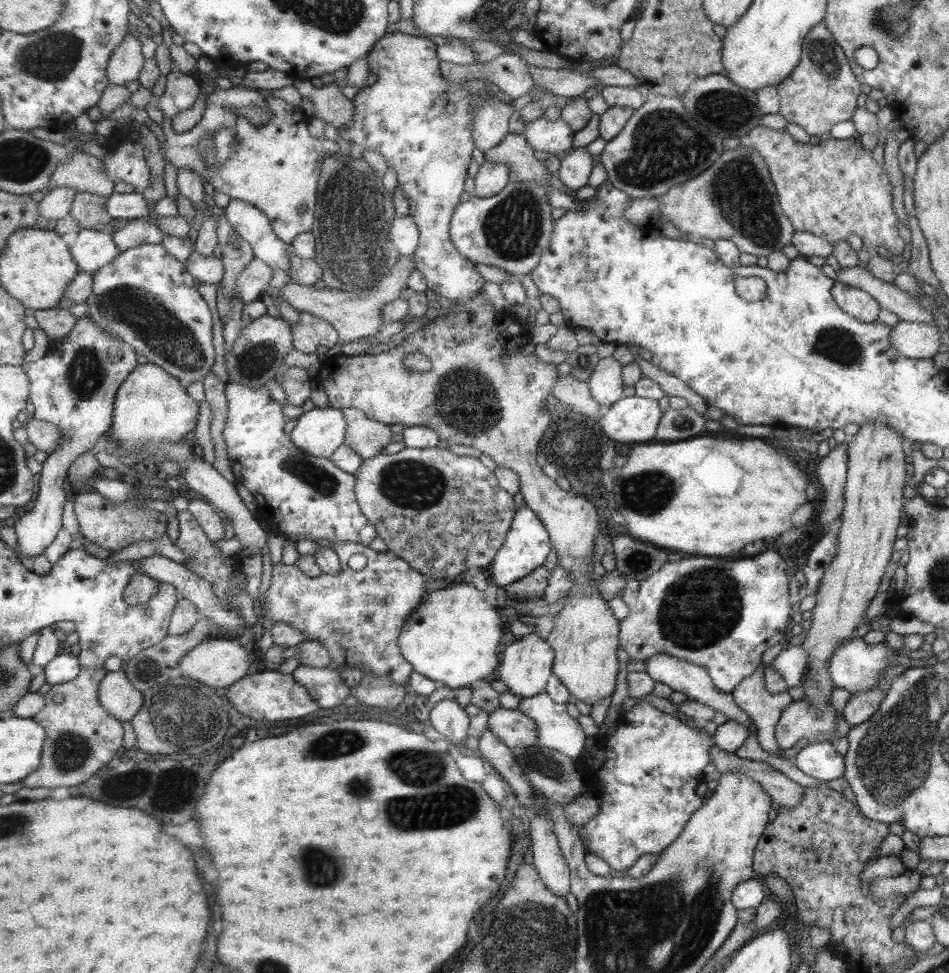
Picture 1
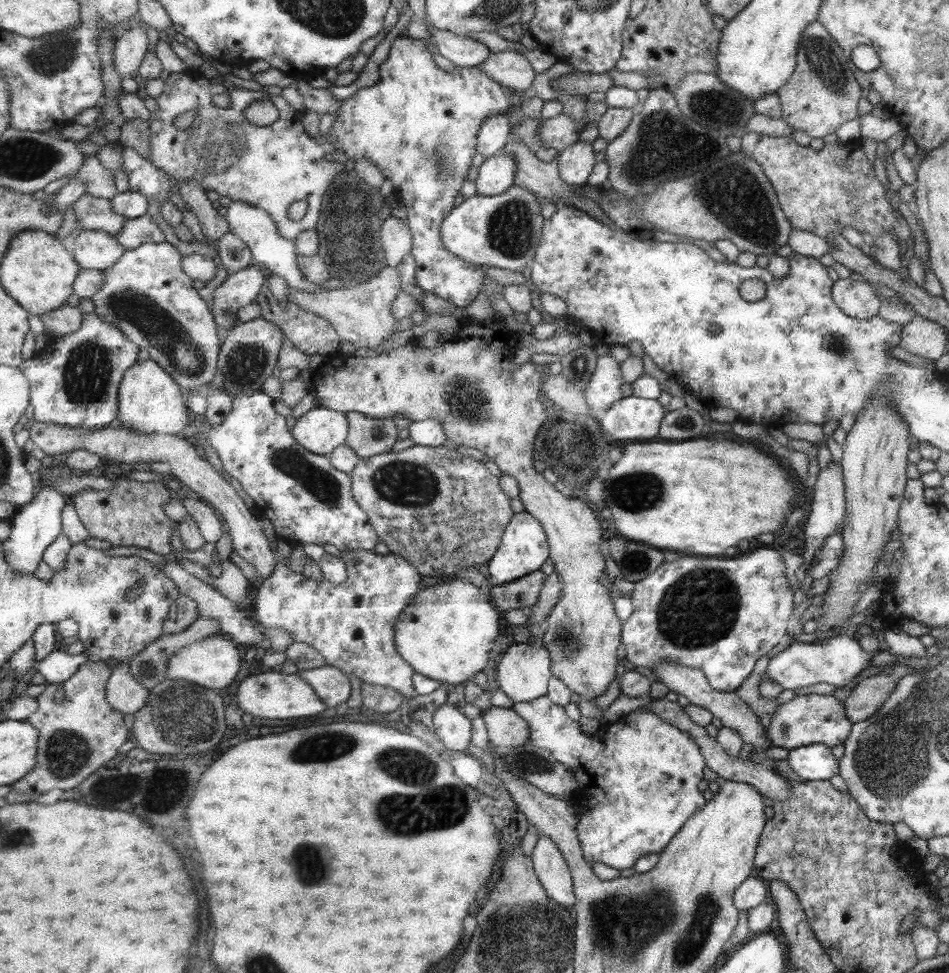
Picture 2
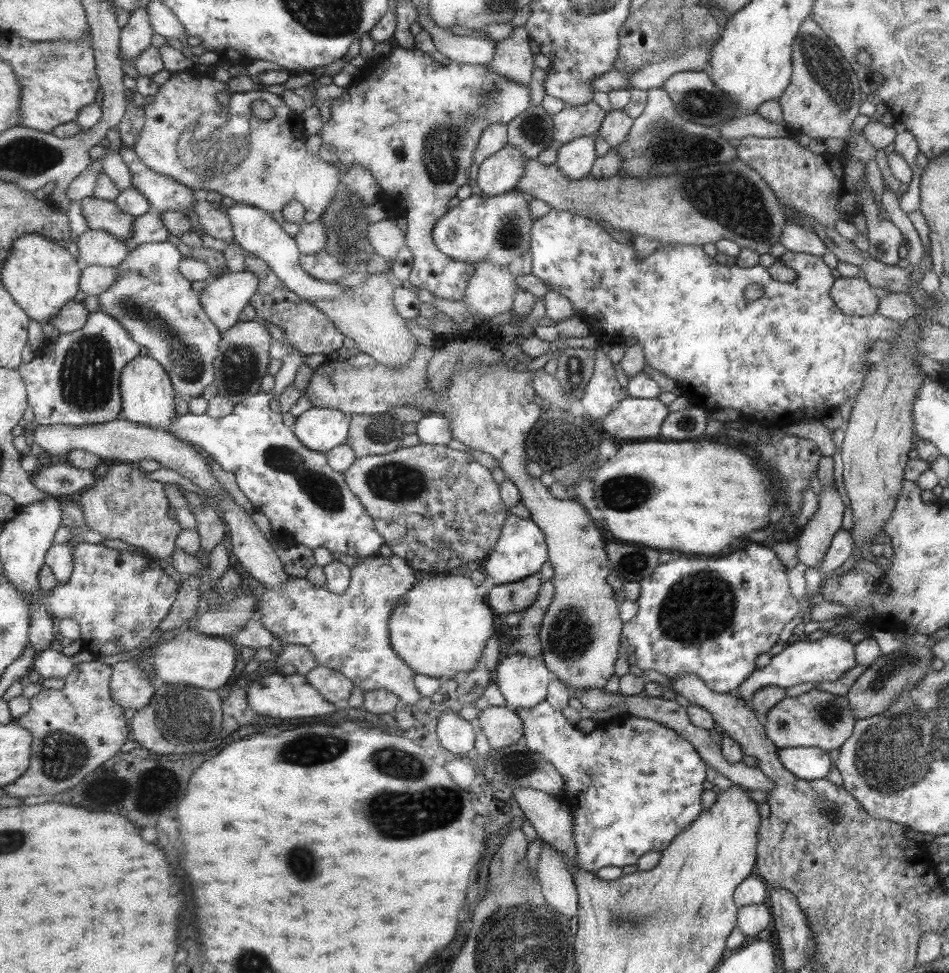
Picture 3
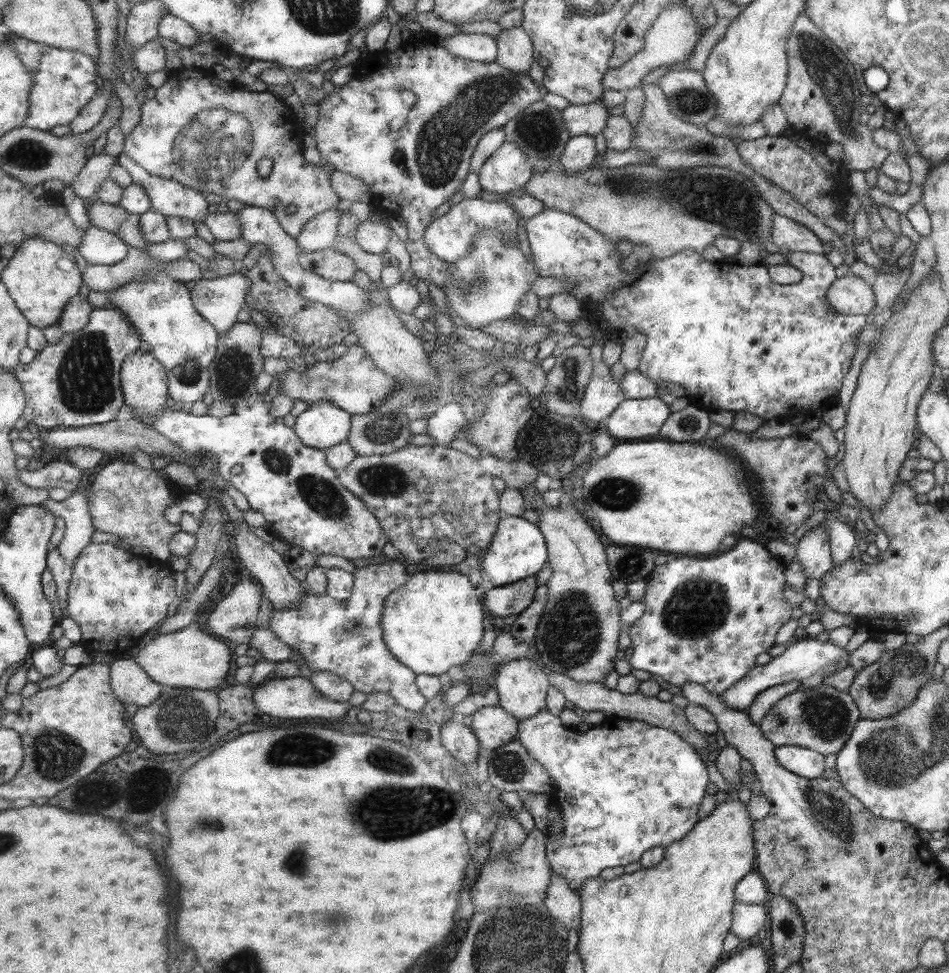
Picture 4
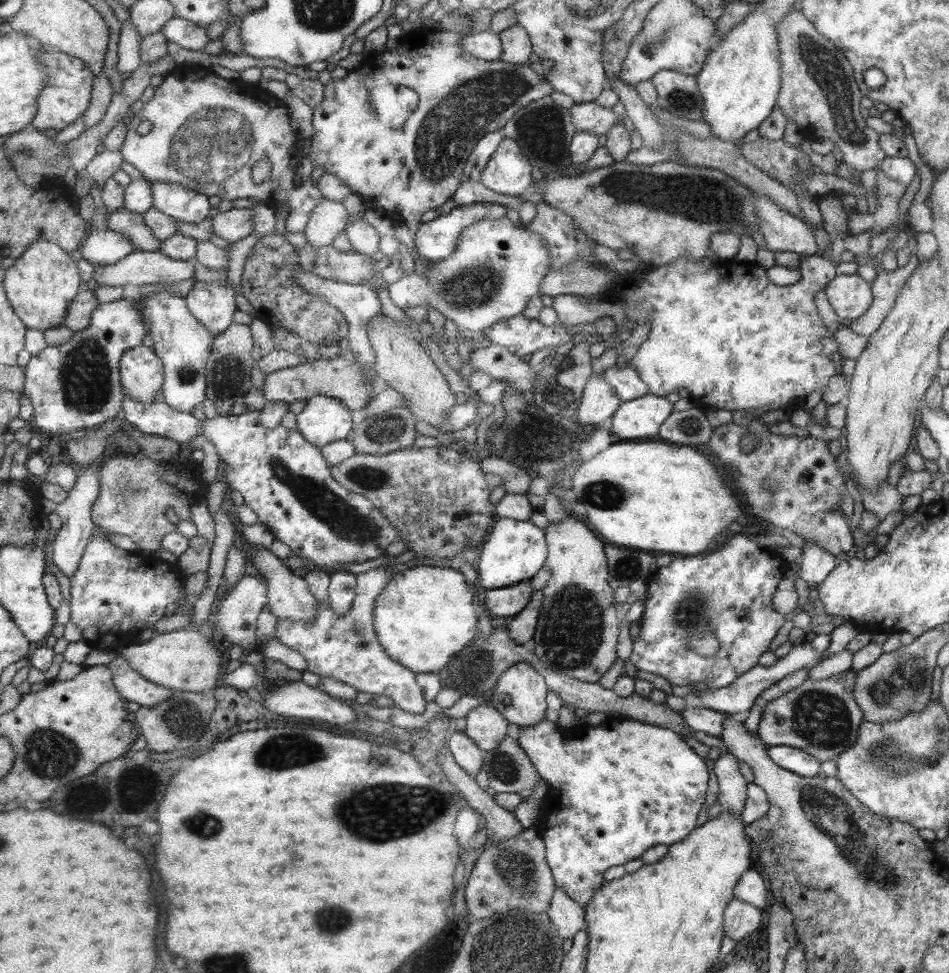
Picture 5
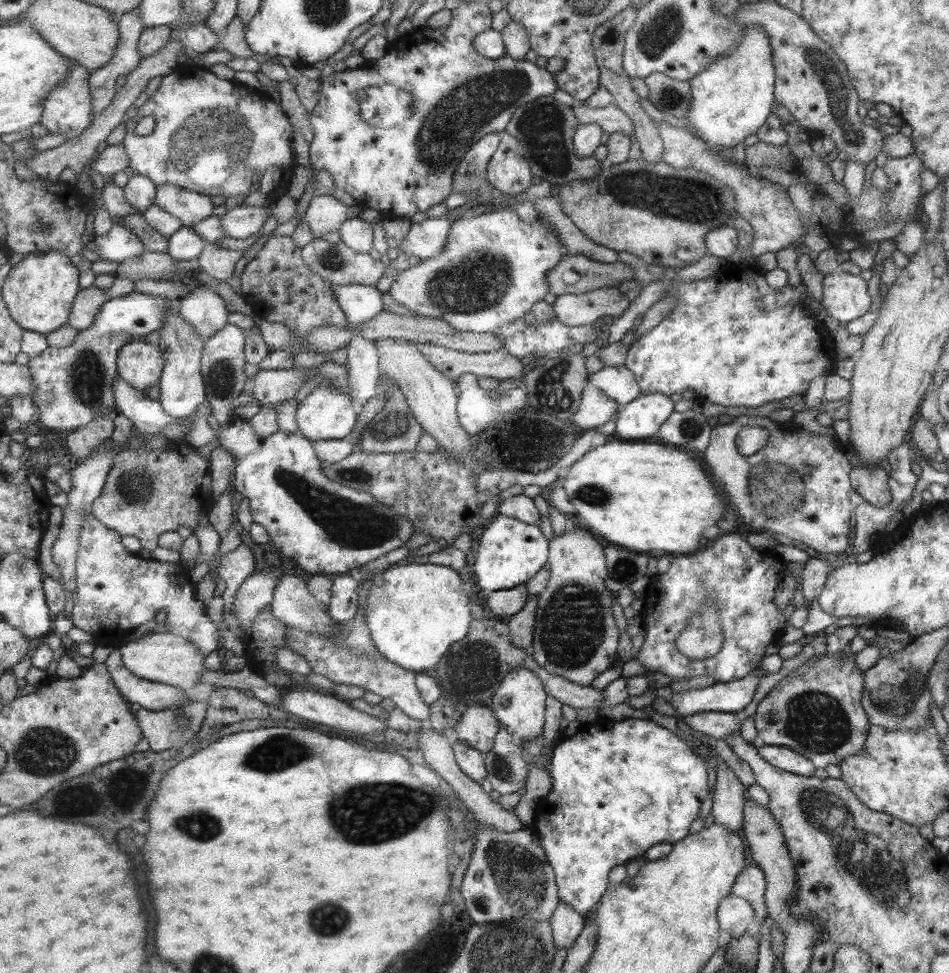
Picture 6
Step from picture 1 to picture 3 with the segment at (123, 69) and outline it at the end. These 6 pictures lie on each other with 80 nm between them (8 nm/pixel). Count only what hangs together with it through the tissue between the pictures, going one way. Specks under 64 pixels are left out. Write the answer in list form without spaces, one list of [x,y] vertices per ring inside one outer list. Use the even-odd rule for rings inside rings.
[[[140,8],[134,12],[122,29],[120,36],[122,55],[135,65],[141,53],[151,46],[151,38],[156,35],[148,10]]]

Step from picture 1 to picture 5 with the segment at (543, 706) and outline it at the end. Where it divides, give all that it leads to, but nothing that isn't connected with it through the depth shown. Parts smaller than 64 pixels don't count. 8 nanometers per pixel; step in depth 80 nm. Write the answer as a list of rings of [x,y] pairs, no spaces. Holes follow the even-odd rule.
[[[543,718],[530,727],[519,727],[517,742],[540,778],[549,785],[536,826],[543,836],[555,886],[561,887],[582,907],[588,904],[592,890],[603,882],[604,873],[612,866],[640,858],[652,846],[668,847],[684,841],[695,828],[695,816],[703,804],[703,792],[707,790],[707,766],[679,738],[679,733],[675,734],[667,727],[637,722],[636,719],[606,718],[595,727],[583,726],[583,732],[559,732],[557,724]]]

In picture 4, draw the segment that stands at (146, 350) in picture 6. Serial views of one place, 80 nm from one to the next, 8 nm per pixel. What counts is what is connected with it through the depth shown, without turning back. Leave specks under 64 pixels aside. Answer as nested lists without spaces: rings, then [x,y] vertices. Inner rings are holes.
[[[137,351],[137,353],[128,357],[122,366],[122,389],[124,390],[126,404],[131,407],[132,418],[157,418],[165,412],[167,398],[170,398],[168,370],[151,352]]]

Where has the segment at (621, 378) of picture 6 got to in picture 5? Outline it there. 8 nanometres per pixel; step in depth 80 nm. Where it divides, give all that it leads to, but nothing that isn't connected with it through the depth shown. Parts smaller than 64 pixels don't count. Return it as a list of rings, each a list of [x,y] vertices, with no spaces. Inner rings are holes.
[[[613,365],[605,369],[603,374],[620,401],[635,400],[648,393],[647,385],[639,378],[637,371],[629,366],[617,369]]]

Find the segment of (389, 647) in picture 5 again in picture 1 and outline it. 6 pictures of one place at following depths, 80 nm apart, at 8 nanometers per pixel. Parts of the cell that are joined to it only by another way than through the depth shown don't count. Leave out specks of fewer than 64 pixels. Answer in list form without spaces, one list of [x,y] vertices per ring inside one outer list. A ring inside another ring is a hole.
[[[461,583],[452,588],[445,588],[426,594],[426,601],[422,602],[416,608],[416,610],[409,615],[407,621],[404,623],[404,627],[401,629],[400,636],[397,637],[397,642],[400,645],[400,653],[404,655],[404,658],[409,663],[412,663],[413,672],[422,674],[425,676],[425,678],[428,678],[434,682],[441,682],[448,688],[461,689],[464,687],[469,687],[471,682],[477,682],[477,680],[485,681],[485,678],[487,678],[491,672],[495,672],[495,668],[498,667],[497,656],[495,656],[495,648],[497,648],[497,644],[499,644],[499,636],[501,636],[501,632],[503,632],[503,630],[501,630],[501,620],[499,620],[499,614],[497,614],[497,610],[495,610],[491,604],[487,604],[487,602],[483,600],[483,592],[475,590],[472,585]]]

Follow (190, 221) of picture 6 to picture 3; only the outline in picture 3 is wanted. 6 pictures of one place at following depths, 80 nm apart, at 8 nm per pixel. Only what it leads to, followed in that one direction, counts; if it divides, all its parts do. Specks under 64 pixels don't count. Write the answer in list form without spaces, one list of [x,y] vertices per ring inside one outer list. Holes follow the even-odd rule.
[[[121,147],[122,156],[133,173],[132,187],[144,194],[151,206],[151,212],[183,212],[195,210],[193,190],[177,182],[172,176],[156,173],[150,169],[133,149]]]

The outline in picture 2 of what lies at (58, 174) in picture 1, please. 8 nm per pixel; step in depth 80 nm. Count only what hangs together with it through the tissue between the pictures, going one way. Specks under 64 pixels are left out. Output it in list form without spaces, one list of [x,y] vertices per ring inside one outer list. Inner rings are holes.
[[[96,155],[86,158],[73,177],[84,180],[87,195],[95,195],[99,198],[112,200],[118,193],[113,171],[99,161]]]

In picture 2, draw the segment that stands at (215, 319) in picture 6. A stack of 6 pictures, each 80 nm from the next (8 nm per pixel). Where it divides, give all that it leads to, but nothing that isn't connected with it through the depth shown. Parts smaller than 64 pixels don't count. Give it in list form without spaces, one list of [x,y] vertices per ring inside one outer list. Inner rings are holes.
[[[249,264],[235,274],[227,275],[225,281],[215,288],[213,318],[223,331],[237,323],[231,313],[254,302],[264,279],[264,270],[259,265]]]

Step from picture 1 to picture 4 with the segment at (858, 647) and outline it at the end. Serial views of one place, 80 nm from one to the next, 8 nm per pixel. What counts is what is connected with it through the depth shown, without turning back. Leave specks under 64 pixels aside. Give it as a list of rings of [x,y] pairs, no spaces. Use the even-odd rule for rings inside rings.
[[[805,636],[795,639],[793,644],[789,645],[783,653],[773,657],[763,666],[754,665],[754,667],[741,678],[736,685],[725,691],[723,695],[718,696],[726,705],[734,709],[745,711],[752,704],[757,694],[763,693],[770,687],[781,685],[782,683],[799,680],[803,682],[813,674],[824,674],[825,677],[848,666],[850,654],[844,647],[835,646],[829,639],[821,642],[816,637]]]

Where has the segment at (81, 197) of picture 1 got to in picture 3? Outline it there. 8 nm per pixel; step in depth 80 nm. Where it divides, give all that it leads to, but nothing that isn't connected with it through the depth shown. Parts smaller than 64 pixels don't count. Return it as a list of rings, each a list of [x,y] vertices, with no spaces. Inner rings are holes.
[[[92,194],[80,201],[80,205],[89,229],[109,231],[125,242],[132,237],[136,218],[121,211],[115,201],[95,198]]]

